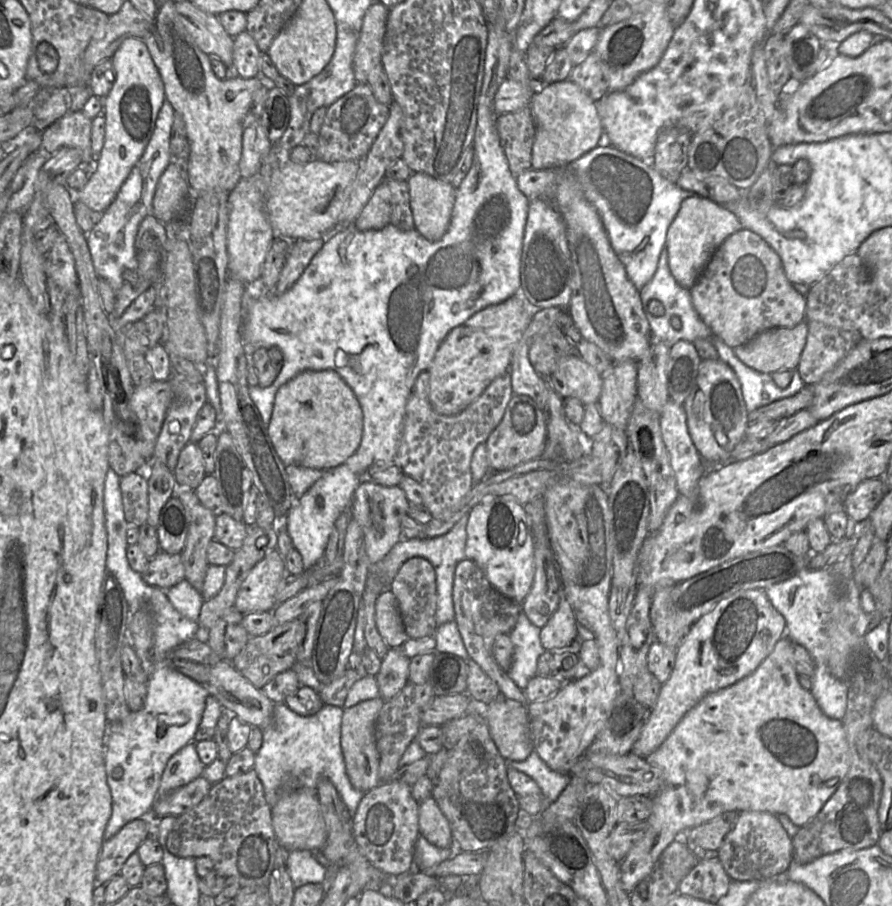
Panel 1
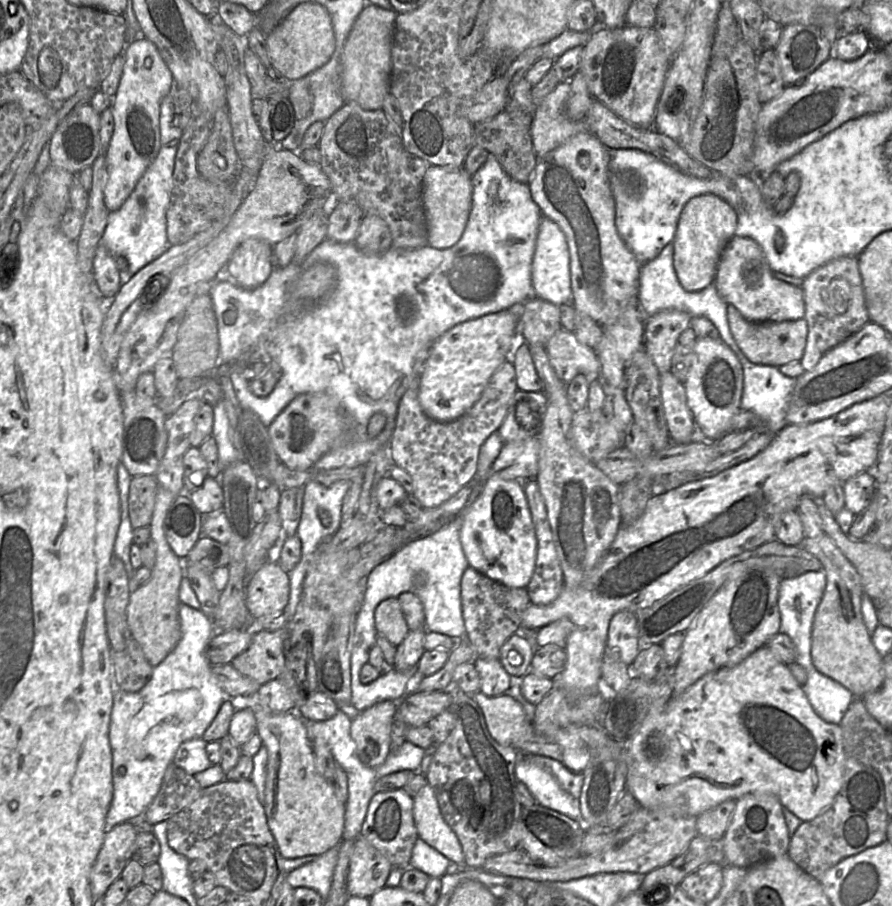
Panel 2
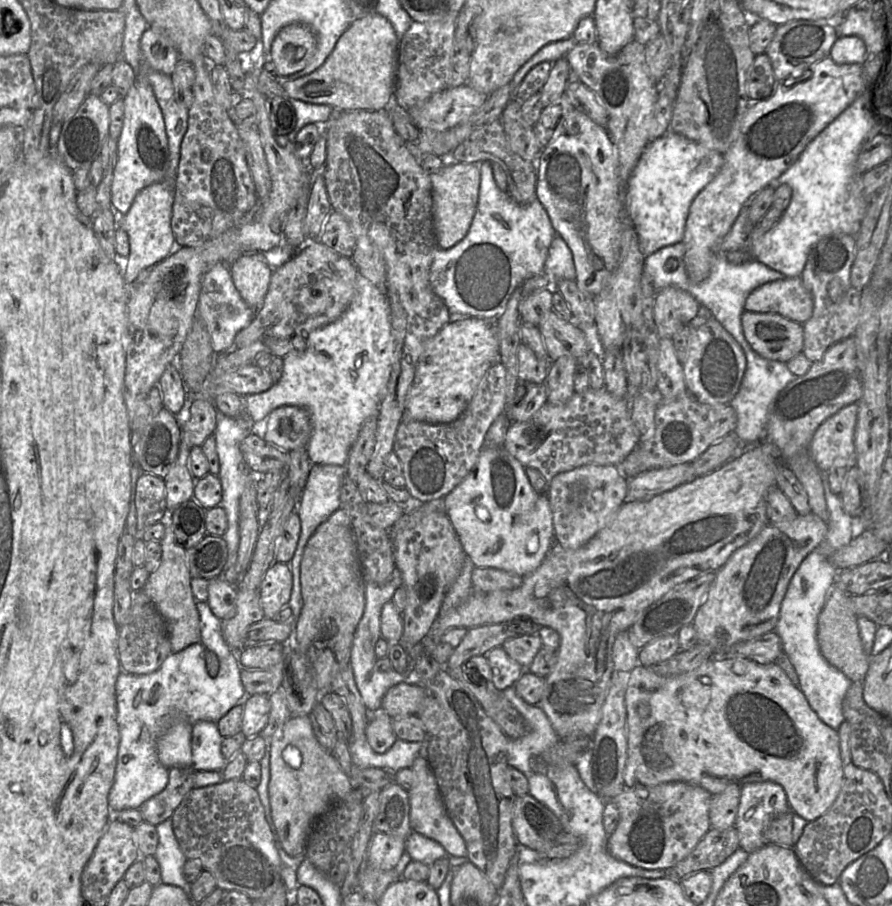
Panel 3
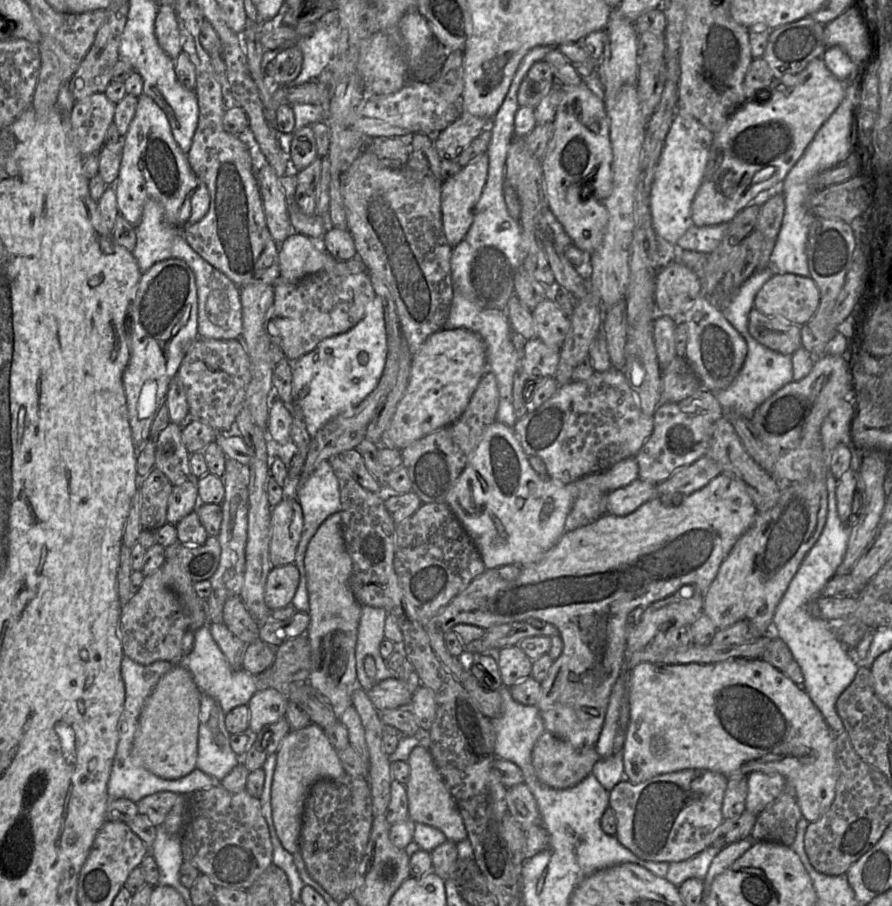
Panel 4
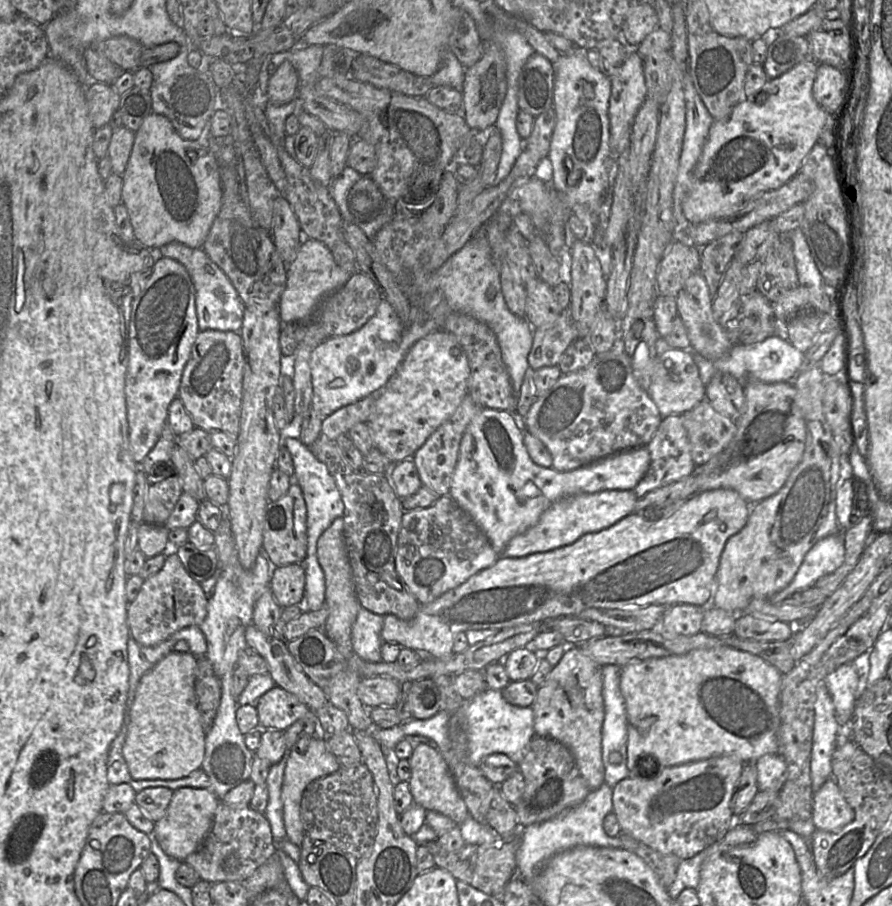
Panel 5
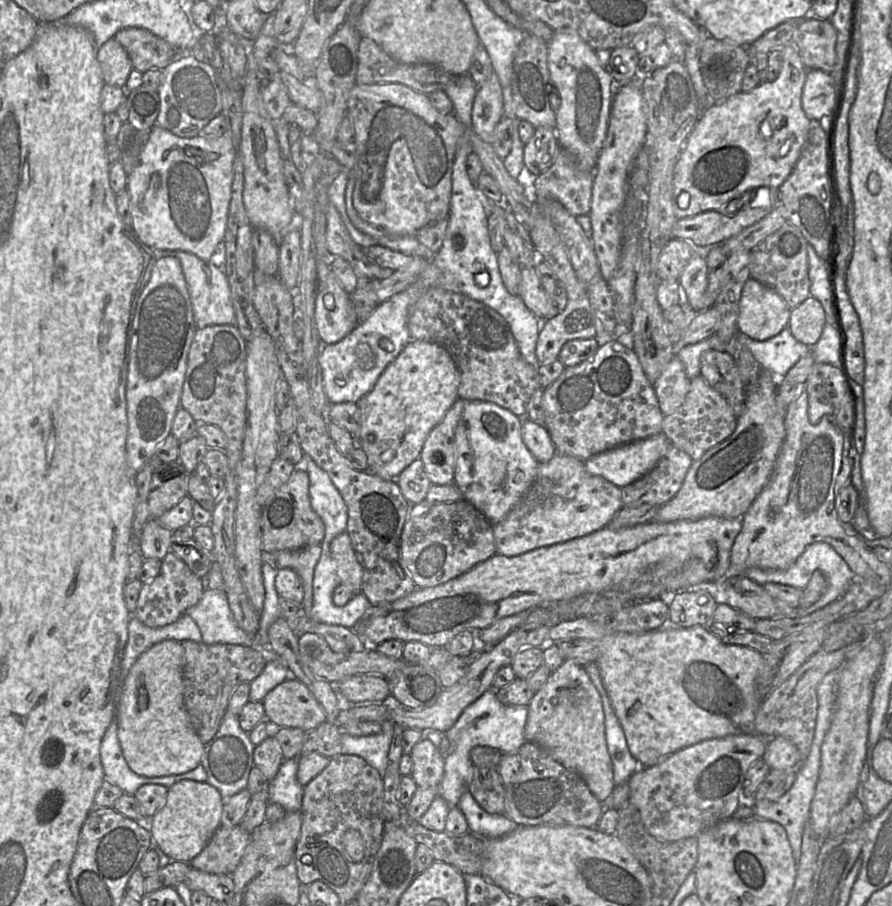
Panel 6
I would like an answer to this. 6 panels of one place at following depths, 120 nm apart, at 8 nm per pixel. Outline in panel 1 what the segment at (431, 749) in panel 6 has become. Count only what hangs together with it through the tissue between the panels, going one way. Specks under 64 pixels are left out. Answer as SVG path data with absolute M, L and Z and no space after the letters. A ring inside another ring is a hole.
M429 797L418 809L419 833L429 843L439 848L454 846L450 824L433 797Z

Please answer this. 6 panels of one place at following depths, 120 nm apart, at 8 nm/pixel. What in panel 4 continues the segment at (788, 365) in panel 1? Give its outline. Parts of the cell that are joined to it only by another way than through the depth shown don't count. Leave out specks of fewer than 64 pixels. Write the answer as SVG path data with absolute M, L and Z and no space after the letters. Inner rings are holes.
M752 309L748 316L748 332L763 346L792 356L801 345L801 327Z

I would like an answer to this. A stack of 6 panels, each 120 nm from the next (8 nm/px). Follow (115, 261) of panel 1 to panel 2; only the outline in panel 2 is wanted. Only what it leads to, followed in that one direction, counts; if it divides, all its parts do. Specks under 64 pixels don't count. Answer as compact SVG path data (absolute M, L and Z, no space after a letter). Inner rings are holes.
M167 95L160 105L161 146L159 152L123 205L118 210L109 213L99 242L99 245L104 246L114 257L123 256L127 259L129 263L127 272L132 276L171 246L167 238L166 213L173 187L175 157L183 132L173 121L174 103L172 97Z

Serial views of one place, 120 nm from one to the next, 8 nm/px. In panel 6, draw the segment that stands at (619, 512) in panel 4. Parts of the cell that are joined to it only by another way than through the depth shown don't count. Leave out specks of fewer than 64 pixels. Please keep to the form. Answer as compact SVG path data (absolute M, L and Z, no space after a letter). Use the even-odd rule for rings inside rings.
M556 452L548 462L539 463L534 483L515 507L500 522L492 524L496 554L513 557L540 547L586 536L606 527L622 507L620 487L601 476L588 473L584 461Z

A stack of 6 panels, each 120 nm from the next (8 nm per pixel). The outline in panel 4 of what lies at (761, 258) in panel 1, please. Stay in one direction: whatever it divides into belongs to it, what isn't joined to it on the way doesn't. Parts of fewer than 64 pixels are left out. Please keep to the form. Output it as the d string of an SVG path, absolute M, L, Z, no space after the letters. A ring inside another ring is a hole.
M775 273L755 296L753 308L803 326L815 315L820 292L810 277Z

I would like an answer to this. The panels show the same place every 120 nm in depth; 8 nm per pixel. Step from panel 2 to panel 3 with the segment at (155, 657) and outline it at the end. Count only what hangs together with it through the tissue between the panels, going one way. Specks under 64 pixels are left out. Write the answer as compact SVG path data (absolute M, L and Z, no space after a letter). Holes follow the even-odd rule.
M170 515L163 520L165 535L160 541L162 555L158 568L149 574L141 589L154 603L166 622L172 653L180 652L200 639L200 616L197 601L191 589L191 575L187 565L185 549L180 546L172 532Z

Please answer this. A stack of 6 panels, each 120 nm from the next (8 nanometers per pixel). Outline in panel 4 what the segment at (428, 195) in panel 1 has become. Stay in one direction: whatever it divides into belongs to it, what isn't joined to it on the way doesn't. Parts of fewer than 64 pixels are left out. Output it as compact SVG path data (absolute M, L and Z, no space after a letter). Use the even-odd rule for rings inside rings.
M488 155L479 157L463 167L456 175L446 179L441 187L441 211L443 230L449 245L455 248L468 233L475 214L475 208L482 196L488 176Z

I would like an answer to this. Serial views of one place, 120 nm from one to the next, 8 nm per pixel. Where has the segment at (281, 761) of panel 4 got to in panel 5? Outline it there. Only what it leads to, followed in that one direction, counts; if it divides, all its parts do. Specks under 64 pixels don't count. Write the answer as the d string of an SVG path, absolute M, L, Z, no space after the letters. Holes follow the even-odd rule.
M314 735L301 738L287 753L281 799L283 803L283 822L286 838L297 846L303 840L303 823L300 815L302 794L309 783L323 776L332 774L340 768L336 757L329 751L324 738Z

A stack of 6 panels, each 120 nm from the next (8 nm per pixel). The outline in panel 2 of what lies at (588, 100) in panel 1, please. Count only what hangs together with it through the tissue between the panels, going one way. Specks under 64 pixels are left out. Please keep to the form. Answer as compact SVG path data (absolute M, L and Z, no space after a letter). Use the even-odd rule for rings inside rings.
M562 81L535 107L531 139L537 158L556 149L575 135L589 131L584 120L573 121L564 114L564 104L570 89L569 81Z

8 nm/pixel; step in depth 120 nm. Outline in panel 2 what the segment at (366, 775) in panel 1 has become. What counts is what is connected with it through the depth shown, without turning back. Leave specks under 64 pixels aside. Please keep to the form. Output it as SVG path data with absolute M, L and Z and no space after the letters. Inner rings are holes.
M386 700L358 712L351 719L350 734L356 744L357 755L361 763L370 768L383 764L390 752L391 729L395 719L397 701Z

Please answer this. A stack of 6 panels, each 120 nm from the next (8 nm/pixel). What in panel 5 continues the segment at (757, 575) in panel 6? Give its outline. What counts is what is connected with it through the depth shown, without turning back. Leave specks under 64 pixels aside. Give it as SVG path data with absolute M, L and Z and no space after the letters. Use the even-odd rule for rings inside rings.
M843 533L822 538L807 552L793 580L769 599L777 603L800 590L813 587L819 578L837 570L844 560Z

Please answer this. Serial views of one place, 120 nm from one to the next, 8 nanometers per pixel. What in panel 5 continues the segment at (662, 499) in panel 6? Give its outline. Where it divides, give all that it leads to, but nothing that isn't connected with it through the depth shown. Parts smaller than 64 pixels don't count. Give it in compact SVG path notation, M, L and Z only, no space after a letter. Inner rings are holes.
M680 415L662 418L662 421L647 445L650 453L650 465L643 478L634 487L635 495L640 499L648 492L676 482L693 473L696 464L691 456L687 431Z

